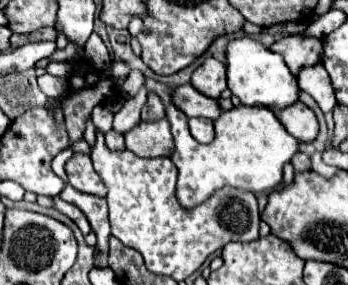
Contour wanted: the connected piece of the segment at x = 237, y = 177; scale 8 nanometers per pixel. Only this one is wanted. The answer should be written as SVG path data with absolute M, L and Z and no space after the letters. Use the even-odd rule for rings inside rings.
M147 78L145 88L147 92L155 92L165 106L165 118L169 120L173 132L173 152L169 158L179 172L177 200L183 208L195 208L225 186L241 188L253 194L275 190L283 180L283 166L289 164L299 152L297 138L293 138L281 120L265 106L237 106L223 112L215 120L215 140L211 144L199 144L195 138L191 138L187 116L173 104L169 84Z

